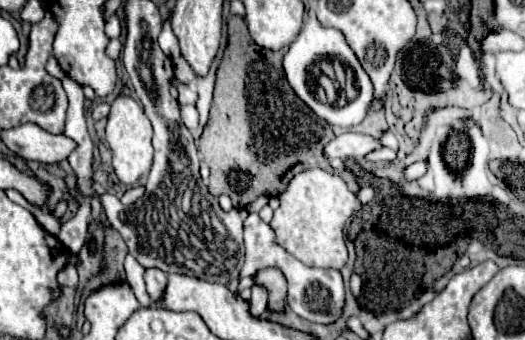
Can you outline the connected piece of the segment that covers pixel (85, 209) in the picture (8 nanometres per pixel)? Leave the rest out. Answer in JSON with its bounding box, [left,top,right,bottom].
[58,199,92,254]

